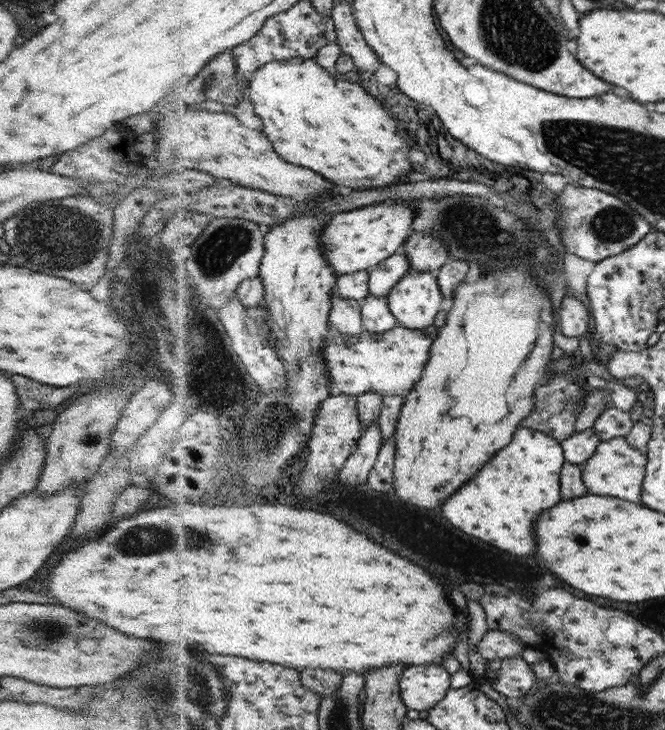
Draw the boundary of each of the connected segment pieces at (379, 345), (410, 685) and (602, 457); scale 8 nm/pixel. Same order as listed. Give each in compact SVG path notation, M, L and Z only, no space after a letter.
M402 326L384 334L365 329L362 336L346 336L334 329L328 346L324 348L324 359L328 361L337 393L360 397L370 392L380 392L385 398L397 395L407 398L424 376L433 342L424 329Z
M412 666L404 672L403 698L407 705L424 712L436 706L450 688L450 676L442 666Z
M618 436L599 443L598 450L587 464L582 466L582 480L589 494L613 496L632 502L640 502L643 482L647 474L648 456L644 450L630 446L625 436Z

